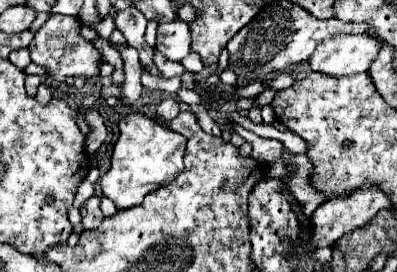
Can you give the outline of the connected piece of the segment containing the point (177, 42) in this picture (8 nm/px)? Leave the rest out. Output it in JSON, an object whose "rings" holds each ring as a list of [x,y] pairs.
{"rings":[[[182,20],[158,24],[156,50],[160,50],[168,60],[180,62],[190,54],[190,28]]]}

